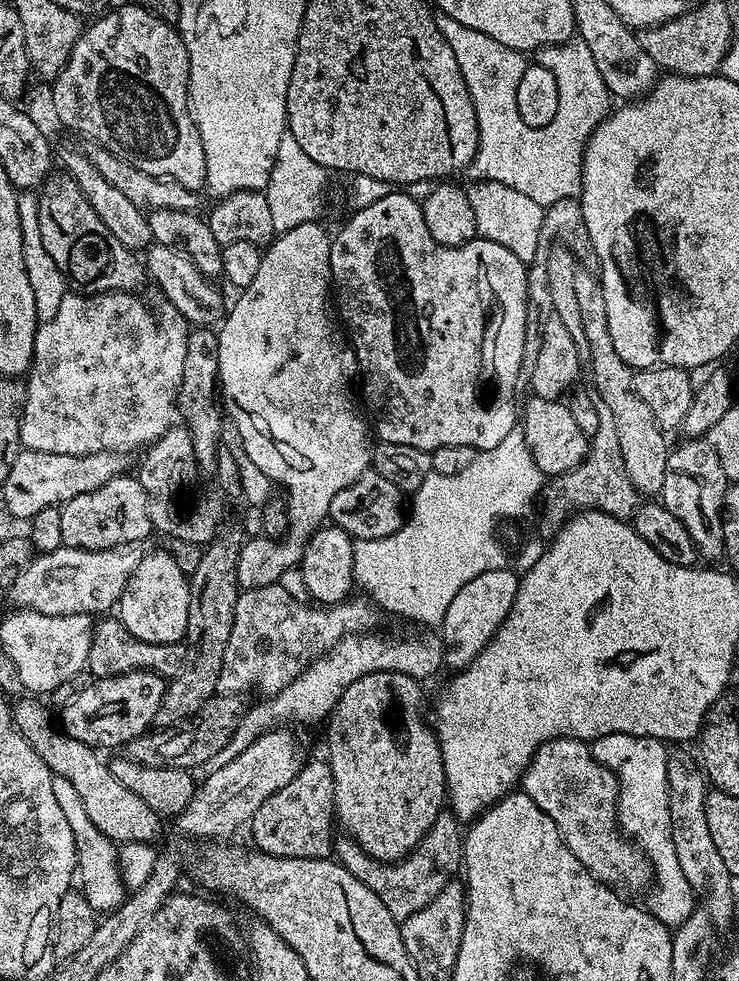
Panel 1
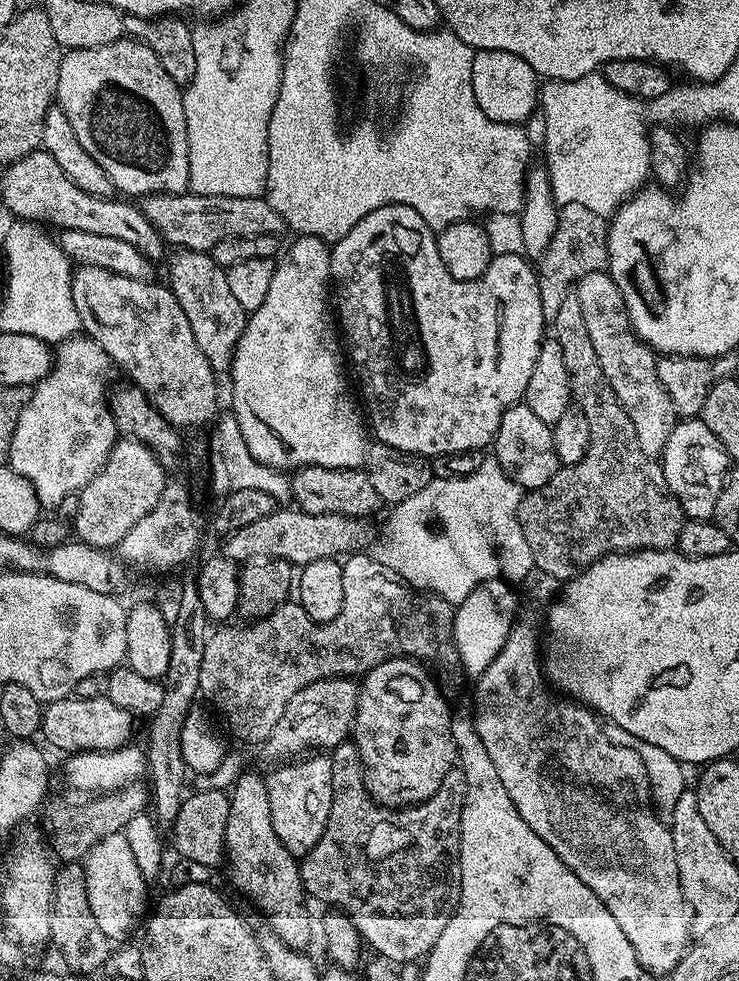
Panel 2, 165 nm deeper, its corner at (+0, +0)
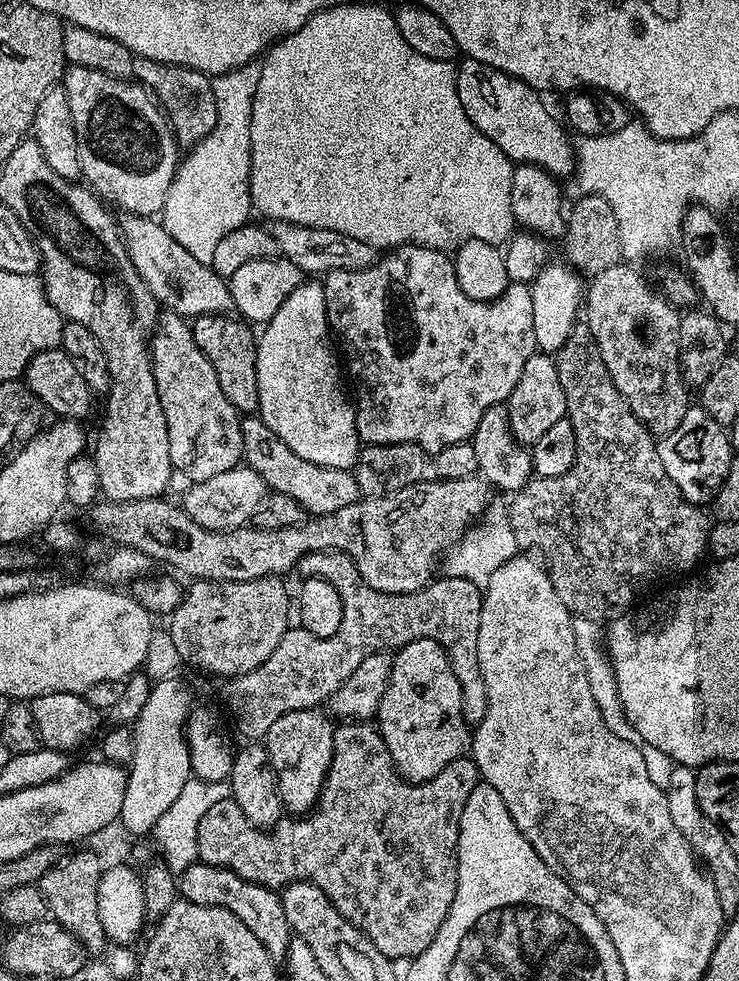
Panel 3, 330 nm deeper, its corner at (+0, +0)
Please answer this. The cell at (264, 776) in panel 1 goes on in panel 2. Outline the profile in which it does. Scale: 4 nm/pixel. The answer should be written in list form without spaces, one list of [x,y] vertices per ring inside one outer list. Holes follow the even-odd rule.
[[[331,676],[325,680],[310,682],[310,686],[298,690],[298,694],[290,698],[286,710],[282,710],[282,718],[278,718],[278,726],[274,726],[270,738],[264,741],[262,751],[270,759],[276,760],[272,762],[288,762],[293,758],[303,757],[313,750],[331,750],[345,743],[349,739],[352,724],[356,721],[357,691],[357,681],[347,676]]]

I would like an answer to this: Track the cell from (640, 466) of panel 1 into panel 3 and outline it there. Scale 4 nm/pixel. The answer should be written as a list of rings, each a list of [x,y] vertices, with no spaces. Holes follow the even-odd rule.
[[[621,262],[602,270],[586,284],[582,316],[630,410],[657,438],[670,434],[689,410],[689,389],[680,373],[678,326],[681,313],[663,291],[648,285],[639,267]]]

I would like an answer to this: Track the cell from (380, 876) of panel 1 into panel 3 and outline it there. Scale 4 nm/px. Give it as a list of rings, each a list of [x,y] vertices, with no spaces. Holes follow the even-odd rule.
[[[344,722],[334,731],[334,746],[332,747],[332,761],[330,768],[324,779],[324,785],[320,791],[320,799],[316,801],[316,807],[307,814],[297,815],[295,818],[282,818],[276,823],[276,827],[269,830],[267,828],[256,828],[246,814],[238,807],[238,802],[226,799],[222,802],[214,802],[210,810],[206,810],[202,822],[198,822],[198,860],[201,864],[218,866],[246,878],[246,882],[254,882],[258,886],[266,886],[273,890],[283,890],[289,884],[295,884],[298,880],[306,880],[308,883],[318,886],[330,898],[330,902],[337,910],[352,924],[363,930],[374,942],[378,950],[393,962],[411,961],[413,958],[421,956],[434,942],[434,934],[446,922],[446,914],[450,914],[450,906],[454,902],[454,894],[458,886],[458,858],[456,857],[456,847],[458,846],[458,830],[460,829],[460,815],[466,806],[466,798],[470,798],[470,790],[481,783],[480,772],[476,769],[476,763],[470,758],[461,758],[450,762],[443,768],[433,780],[424,780],[420,784],[414,784],[411,780],[405,780],[392,764],[392,755],[386,746],[386,742],[380,737],[379,727],[372,722]]]

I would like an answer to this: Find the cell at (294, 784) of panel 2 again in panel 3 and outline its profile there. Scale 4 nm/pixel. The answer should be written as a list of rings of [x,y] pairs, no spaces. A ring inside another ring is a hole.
[[[316,708],[287,712],[282,714],[282,718],[278,718],[278,722],[274,722],[274,726],[270,726],[270,730],[262,737],[262,743],[274,762],[280,800],[289,813],[307,814],[316,807],[316,801],[320,799],[334,746],[334,724],[325,716]]]

